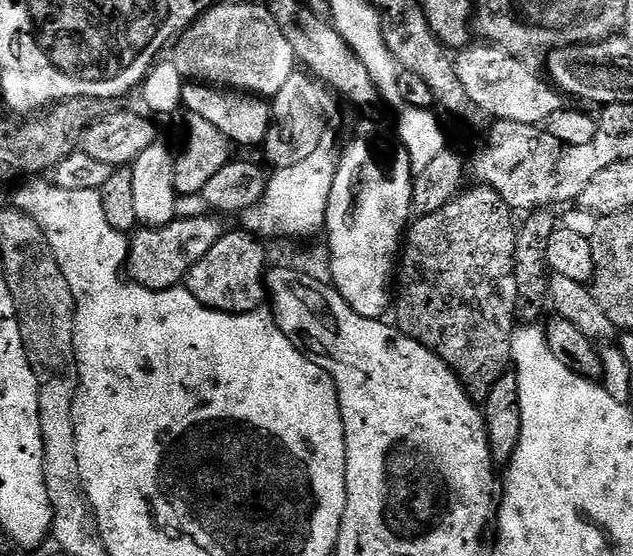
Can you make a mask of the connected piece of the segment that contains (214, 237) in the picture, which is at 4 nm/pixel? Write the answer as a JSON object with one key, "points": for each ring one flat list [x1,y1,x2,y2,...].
{"points":[[206,215,189,219,175,219,161,228,138,229,130,239,129,255,125,258,128,279,153,292,178,287,204,254,219,242,227,228,216,217]]}

